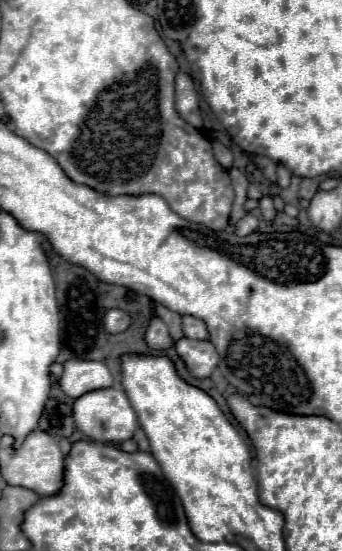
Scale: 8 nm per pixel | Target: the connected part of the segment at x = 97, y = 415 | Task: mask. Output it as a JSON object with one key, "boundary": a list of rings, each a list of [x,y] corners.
{"boundary":[[[108,387],[104,391],[92,391],[92,395],[84,395],[84,399],[76,399],[74,403],[74,423],[76,427],[98,443],[122,443],[132,439],[138,421],[128,397],[120,387]]]}

